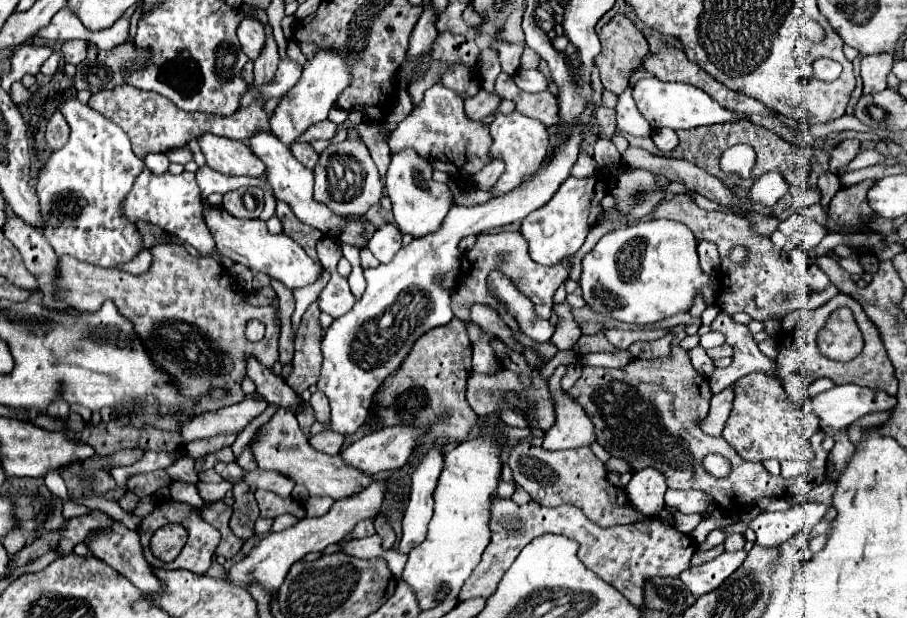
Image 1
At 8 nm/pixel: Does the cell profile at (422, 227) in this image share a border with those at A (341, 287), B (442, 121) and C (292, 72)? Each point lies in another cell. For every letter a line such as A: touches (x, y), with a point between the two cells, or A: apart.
A: apart
B: touches (419, 154)
C: apart

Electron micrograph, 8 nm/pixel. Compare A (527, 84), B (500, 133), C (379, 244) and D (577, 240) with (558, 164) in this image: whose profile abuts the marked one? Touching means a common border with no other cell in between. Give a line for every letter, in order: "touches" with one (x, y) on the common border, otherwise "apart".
A: apart
B: touches (520, 182)
C: touches (392, 258)
D: touches (550, 200)

